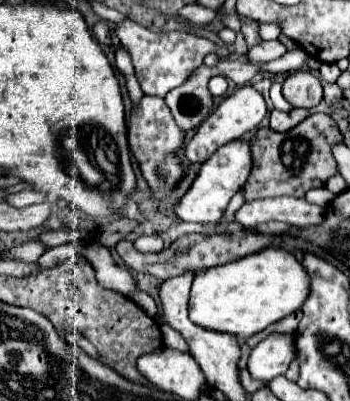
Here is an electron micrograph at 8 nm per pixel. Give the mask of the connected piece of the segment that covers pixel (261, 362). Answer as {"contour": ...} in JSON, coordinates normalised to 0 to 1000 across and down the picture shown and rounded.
{"contour":[[[769,833],[751,843],[711,888],[711,928],[740,948],[780,948],[820,928],[826,908],[849,893],[837,833]]]}

